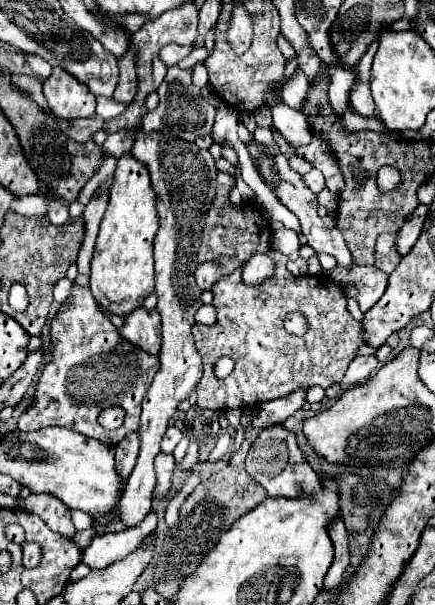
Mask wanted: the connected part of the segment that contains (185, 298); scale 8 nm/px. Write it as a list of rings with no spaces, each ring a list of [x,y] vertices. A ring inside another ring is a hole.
[[[141,133],[137,135],[137,141],[133,145],[133,157],[135,159],[141,159],[147,167],[149,167],[149,173],[151,173],[151,185],[157,193],[157,211],[159,211],[159,219],[161,219],[161,227],[155,235],[155,293],[157,293],[157,311],[161,315],[161,333],[163,333],[163,345],[161,345],[161,353],[159,353],[159,361],[161,361],[161,367],[149,387],[149,391],[145,393],[145,399],[143,399],[143,413],[141,413],[141,425],[139,425],[139,435],[141,435],[141,451],[139,451],[139,459],[137,459],[137,465],[127,481],[127,487],[123,491],[123,497],[119,501],[119,507],[117,507],[117,517],[119,521],[127,527],[127,529],[133,529],[135,525],[139,525],[147,513],[151,511],[151,493],[153,493],[153,487],[155,487],[155,471],[153,471],[153,457],[159,453],[159,445],[161,445],[161,439],[165,435],[165,429],[167,429],[167,421],[173,417],[173,413],[177,411],[179,403],[189,399],[193,387],[199,383],[201,379],[201,357],[195,349],[195,343],[193,343],[193,337],[191,337],[191,327],[195,323],[195,311],[203,305],[201,303],[201,287],[197,285],[195,281],[195,269],[197,269],[197,251],[199,251],[199,245],[201,245],[201,233],[203,233],[203,227],[205,227],[205,217],[207,217],[207,211],[213,207],[213,199],[215,199],[215,185],[217,185],[217,167],[215,167],[215,161],[211,157],[209,151],[205,149],[199,149],[195,143],[193,143],[193,149],[191,147],[185,147],[183,141],[179,139],[173,139],[173,137],[167,137],[163,133]]]

